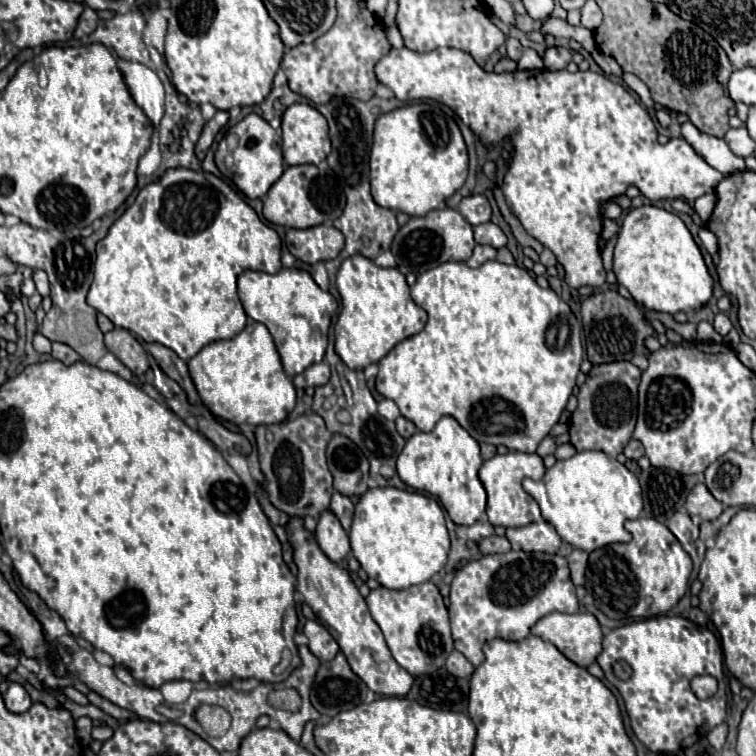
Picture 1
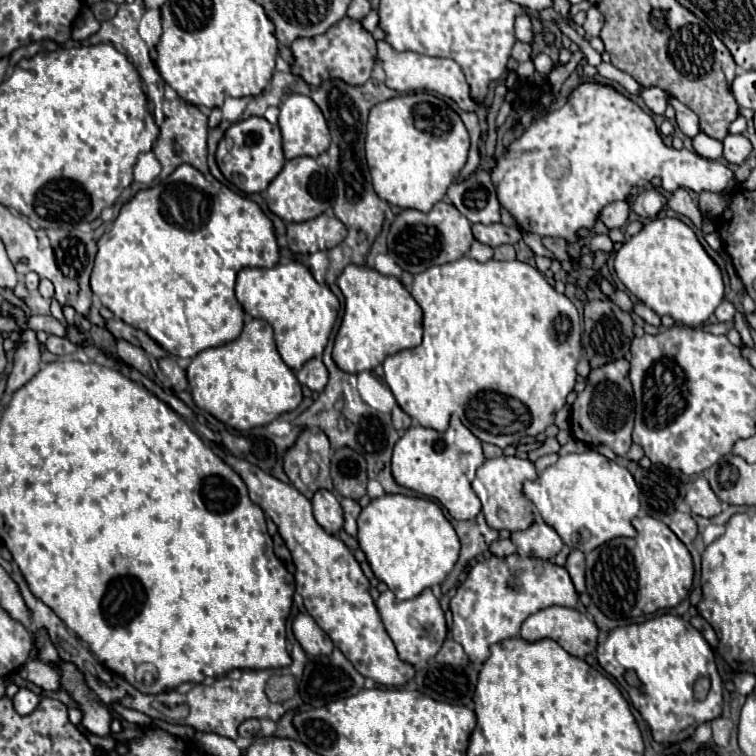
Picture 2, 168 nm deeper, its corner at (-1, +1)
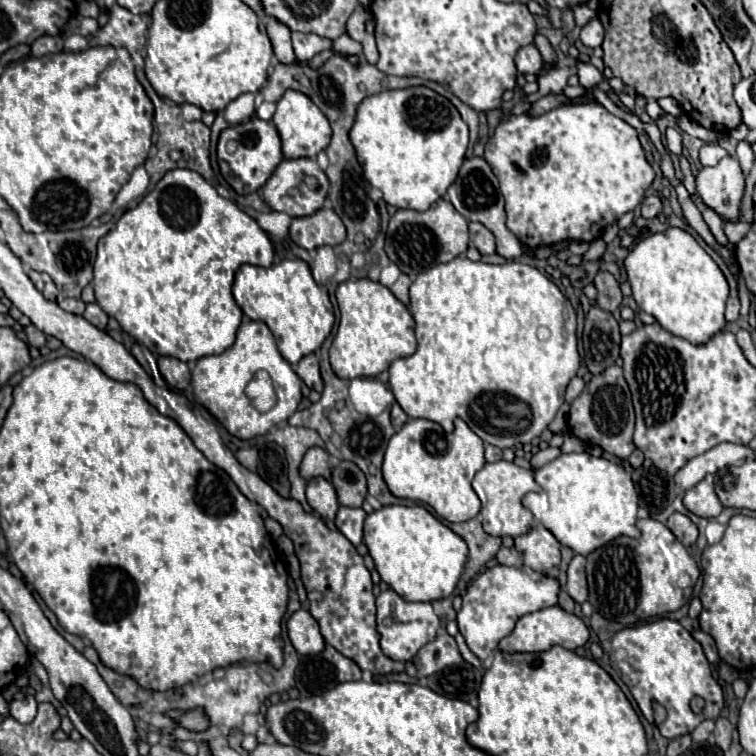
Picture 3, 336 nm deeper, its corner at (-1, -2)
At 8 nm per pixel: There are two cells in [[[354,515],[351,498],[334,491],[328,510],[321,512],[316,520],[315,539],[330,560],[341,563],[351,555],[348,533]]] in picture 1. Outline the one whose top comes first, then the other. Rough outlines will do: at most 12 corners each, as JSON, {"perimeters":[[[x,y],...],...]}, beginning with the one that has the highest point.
{"perimeters":[[[334,491],[329,509],[349,533],[354,515],[351,498]],[[332,510],[321,512],[314,536],[330,560],[351,555],[348,533]]]}

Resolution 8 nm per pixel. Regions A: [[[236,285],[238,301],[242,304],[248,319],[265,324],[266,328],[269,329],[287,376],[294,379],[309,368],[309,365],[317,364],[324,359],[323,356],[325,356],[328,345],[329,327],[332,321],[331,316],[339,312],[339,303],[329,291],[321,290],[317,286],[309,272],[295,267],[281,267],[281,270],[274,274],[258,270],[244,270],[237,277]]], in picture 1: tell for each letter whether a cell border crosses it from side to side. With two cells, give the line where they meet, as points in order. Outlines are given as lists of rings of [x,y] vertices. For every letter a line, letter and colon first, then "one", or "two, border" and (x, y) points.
A: one

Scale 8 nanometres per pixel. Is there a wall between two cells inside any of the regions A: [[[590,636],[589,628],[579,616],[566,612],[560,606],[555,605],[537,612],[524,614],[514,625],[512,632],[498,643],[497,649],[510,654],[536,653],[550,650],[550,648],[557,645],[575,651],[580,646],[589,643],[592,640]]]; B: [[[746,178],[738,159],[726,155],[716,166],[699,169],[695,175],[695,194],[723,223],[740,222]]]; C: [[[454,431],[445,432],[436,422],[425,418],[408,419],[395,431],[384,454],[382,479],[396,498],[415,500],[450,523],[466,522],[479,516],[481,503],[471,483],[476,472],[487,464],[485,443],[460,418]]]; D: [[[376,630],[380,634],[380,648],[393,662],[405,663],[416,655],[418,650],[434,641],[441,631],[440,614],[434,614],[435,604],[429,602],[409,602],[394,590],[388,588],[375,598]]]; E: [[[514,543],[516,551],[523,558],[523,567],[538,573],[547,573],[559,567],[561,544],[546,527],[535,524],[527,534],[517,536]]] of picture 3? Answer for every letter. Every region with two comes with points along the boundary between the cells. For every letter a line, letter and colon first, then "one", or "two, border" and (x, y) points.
A: one
B: one
C: one
D: one
E: one

